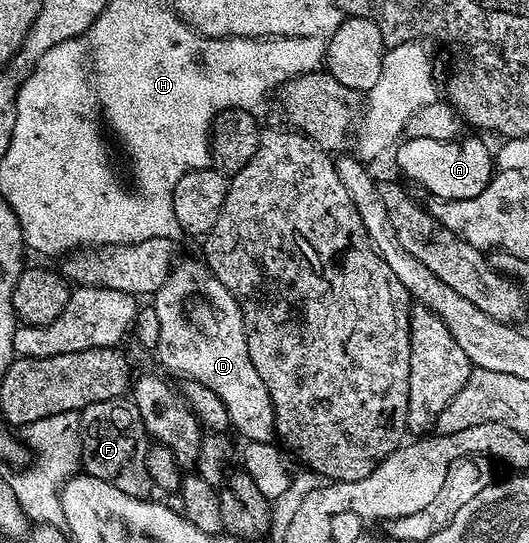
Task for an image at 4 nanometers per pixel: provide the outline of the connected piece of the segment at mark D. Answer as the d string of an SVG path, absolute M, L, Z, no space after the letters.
M198 259L182 260L172 267L171 277L153 296L153 307L161 322L157 355L163 359L168 373L180 372L180 377L209 386L225 402L231 425L244 436L244 441L272 443L277 436L275 407L265 382L261 382L261 374L257 374L249 358L239 304L207 269L206 263Z

